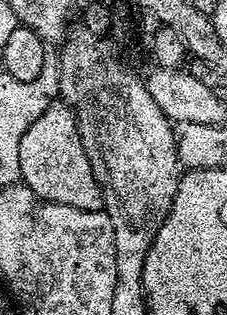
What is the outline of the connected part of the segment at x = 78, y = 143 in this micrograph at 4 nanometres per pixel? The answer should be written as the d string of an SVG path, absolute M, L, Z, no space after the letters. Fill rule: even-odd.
M63 102L51 104L46 114L26 130L18 148L18 166L22 166L20 180L24 187L34 190L44 200L91 212L99 212L104 207L104 193L94 178L90 158L86 158L80 124Z

